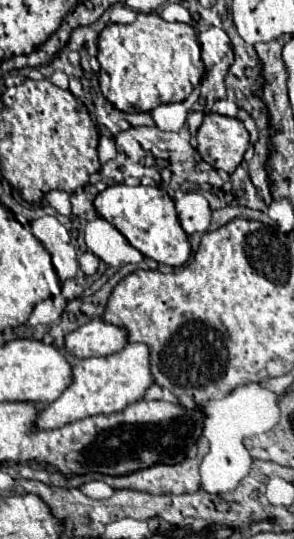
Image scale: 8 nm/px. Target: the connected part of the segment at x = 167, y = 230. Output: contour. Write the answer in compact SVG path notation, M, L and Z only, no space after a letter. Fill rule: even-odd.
M116 184L106 190L102 190L96 200L94 200L96 212L106 218L112 226L116 226L126 240L140 250L146 258L156 260L158 264L168 264L168 266L182 266L188 256L190 256L190 244L188 236L182 230L174 200L158 186L126 186L126 184Z

